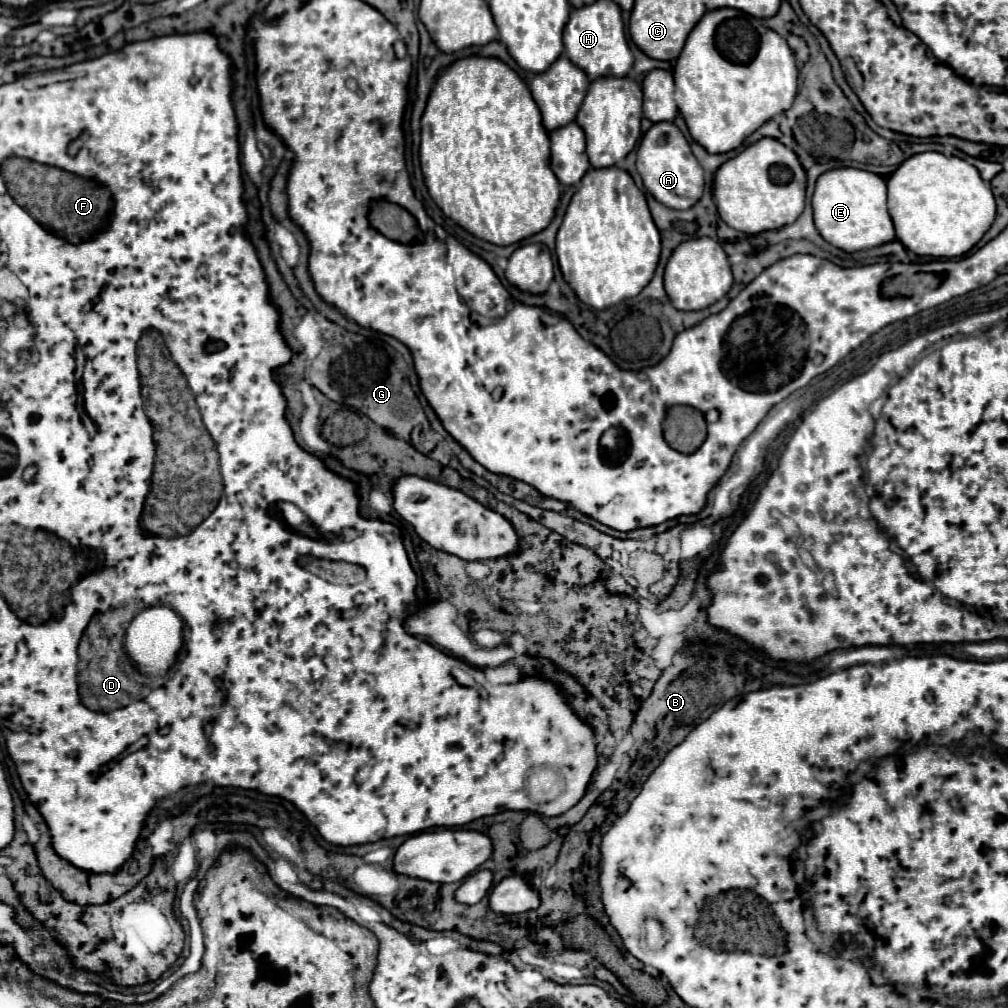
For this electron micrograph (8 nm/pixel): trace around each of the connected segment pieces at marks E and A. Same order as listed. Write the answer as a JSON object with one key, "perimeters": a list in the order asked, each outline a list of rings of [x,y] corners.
{"perimeters":[[[[833,169],[817,179],[813,193],[815,227],[833,247],[855,253],[895,241],[895,229],[887,207],[887,182],[884,177],[863,169]]],[[[655,123],[641,139],[637,149],[637,171],[645,189],[669,209],[689,209],[703,195],[703,169],[691,153],[683,133],[673,123]]]]}

